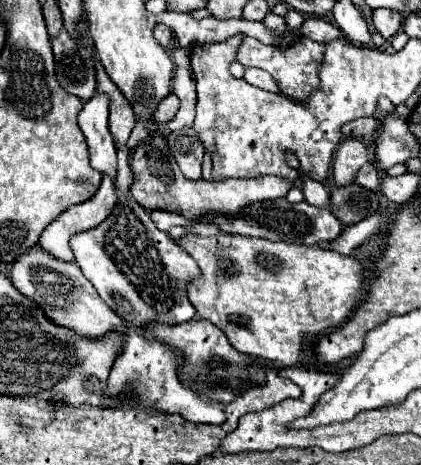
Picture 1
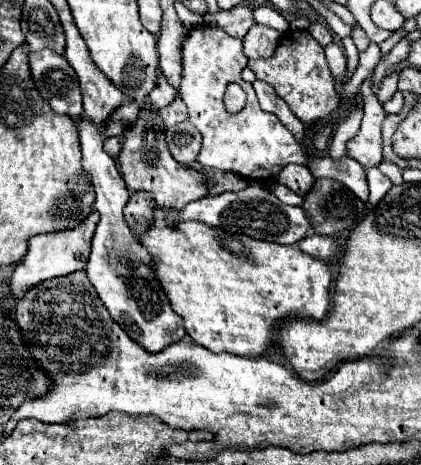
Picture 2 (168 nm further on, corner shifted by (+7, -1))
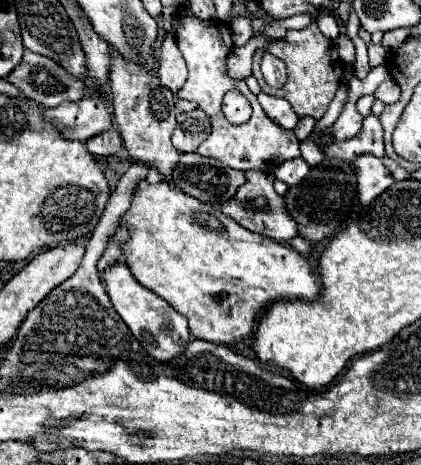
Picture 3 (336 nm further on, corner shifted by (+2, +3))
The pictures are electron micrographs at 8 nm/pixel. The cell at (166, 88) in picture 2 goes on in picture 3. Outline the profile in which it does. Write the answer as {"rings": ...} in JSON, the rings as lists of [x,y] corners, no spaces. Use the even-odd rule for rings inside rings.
{"rings":[[[166,36],[166,40],[162,42],[158,78],[160,84],[164,88],[170,88],[172,94],[180,92],[180,86],[186,82],[186,64],[182,60],[182,54],[178,52],[178,46],[174,44],[174,36]]]}

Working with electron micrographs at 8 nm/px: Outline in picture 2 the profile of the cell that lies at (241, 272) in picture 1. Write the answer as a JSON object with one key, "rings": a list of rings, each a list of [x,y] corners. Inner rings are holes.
{"rings":[[[155,206],[155,218],[147,232],[139,234],[139,242],[151,254],[151,268],[165,290],[171,308],[183,318],[187,334],[211,352],[229,352],[237,356],[261,356],[267,350],[269,336],[285,318],[313,318],[321,320],[329,312],[331,268],[301,252],[297,246],[283,246],[275,242],[255,240],[243,234],[223,232],[197,220],[175,220],[169,226],[167,208]]]}

